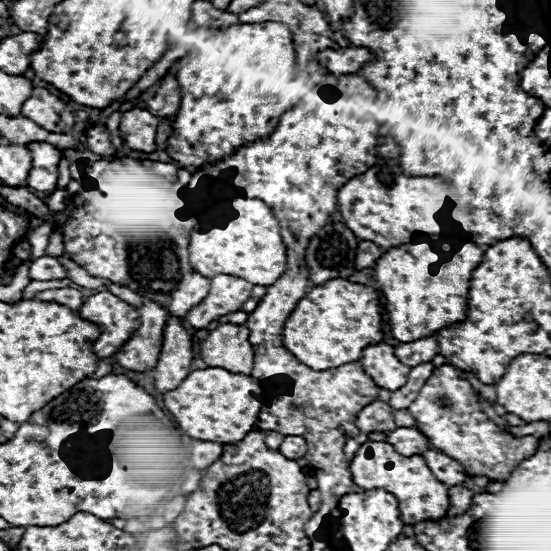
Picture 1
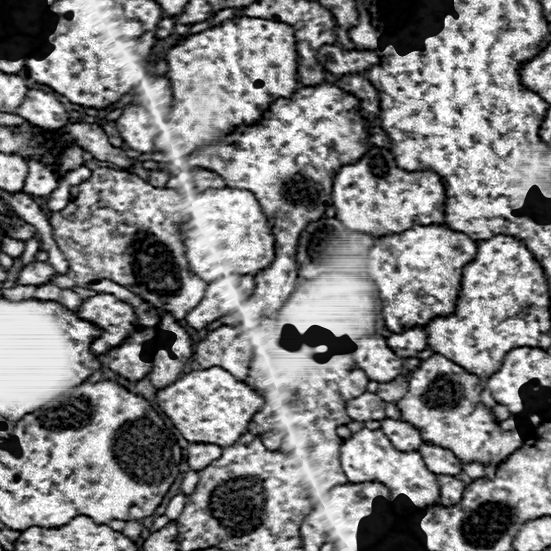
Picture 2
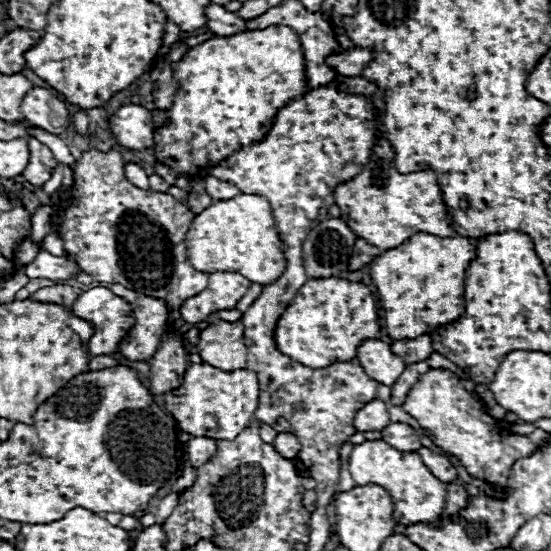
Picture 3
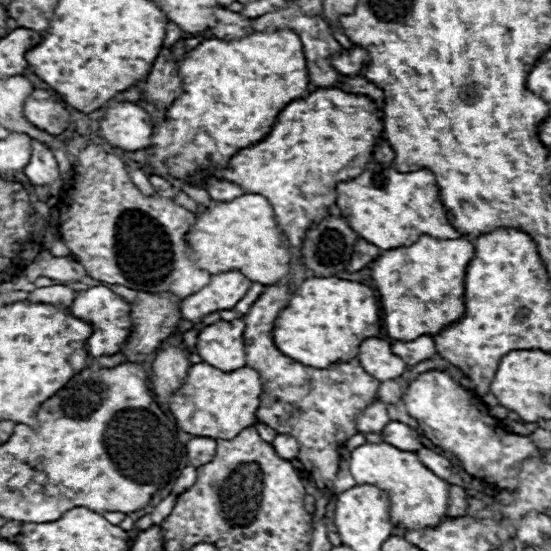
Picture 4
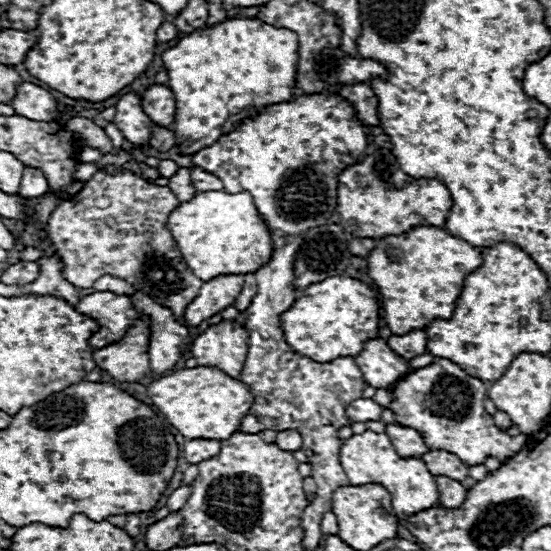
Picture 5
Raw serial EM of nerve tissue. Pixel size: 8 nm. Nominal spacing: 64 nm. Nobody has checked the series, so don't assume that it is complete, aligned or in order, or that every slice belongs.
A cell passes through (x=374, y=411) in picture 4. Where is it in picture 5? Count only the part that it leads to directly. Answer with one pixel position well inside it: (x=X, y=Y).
(x=362, y=410)

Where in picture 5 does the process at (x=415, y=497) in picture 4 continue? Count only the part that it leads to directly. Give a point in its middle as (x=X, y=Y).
(x=367, y=458)

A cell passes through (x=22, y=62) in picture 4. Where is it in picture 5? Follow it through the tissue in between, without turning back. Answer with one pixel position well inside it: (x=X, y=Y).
(x=10, y=47)

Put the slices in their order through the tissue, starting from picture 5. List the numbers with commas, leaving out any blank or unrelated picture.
5, 2, 1, 3, 4

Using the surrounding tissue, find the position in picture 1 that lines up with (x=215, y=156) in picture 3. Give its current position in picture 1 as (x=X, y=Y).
(x=220, y=159)

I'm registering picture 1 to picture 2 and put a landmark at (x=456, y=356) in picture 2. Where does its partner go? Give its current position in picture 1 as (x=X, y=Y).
(x=463, y=364)

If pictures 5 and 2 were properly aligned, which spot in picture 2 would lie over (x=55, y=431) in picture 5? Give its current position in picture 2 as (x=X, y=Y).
(x=57, y=436)

